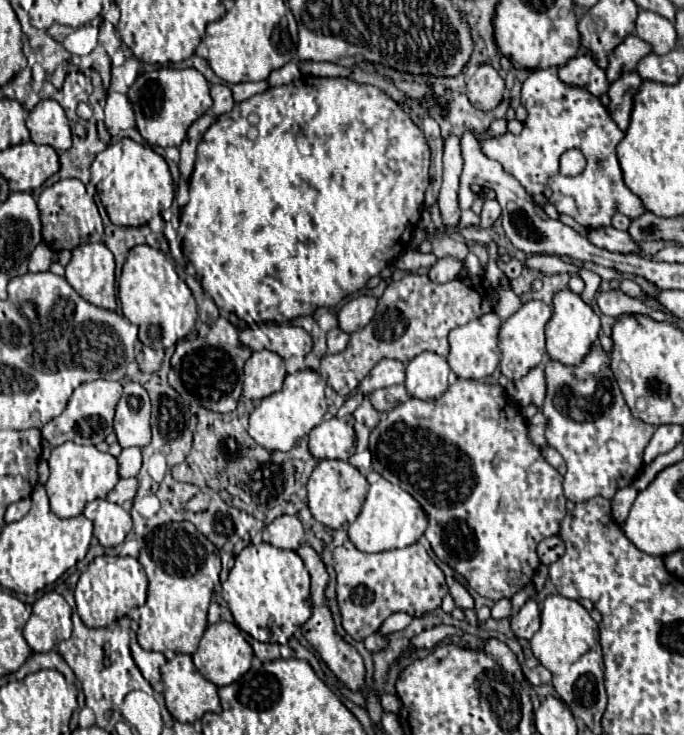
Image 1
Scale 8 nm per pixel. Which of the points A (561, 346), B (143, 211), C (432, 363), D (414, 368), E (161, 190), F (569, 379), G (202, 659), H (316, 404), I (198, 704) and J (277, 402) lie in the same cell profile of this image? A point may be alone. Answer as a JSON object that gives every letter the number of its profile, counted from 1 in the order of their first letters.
{"A":1,"B":2,"C":3,"D":3,"E":2,"F":4,"G":5,"H":6,"I":7,"J":6}

